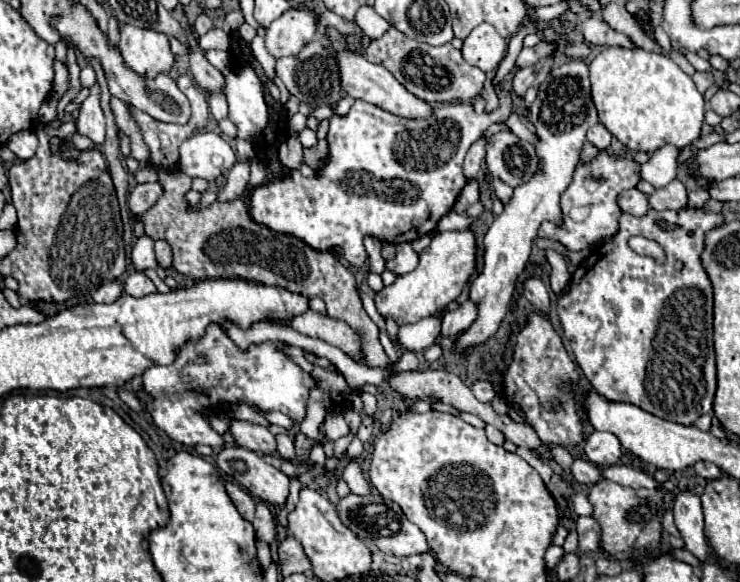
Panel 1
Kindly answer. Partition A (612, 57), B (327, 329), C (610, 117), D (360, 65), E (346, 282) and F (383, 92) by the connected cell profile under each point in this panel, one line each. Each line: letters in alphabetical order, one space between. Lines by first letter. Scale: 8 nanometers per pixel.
A C
B
D F
E

